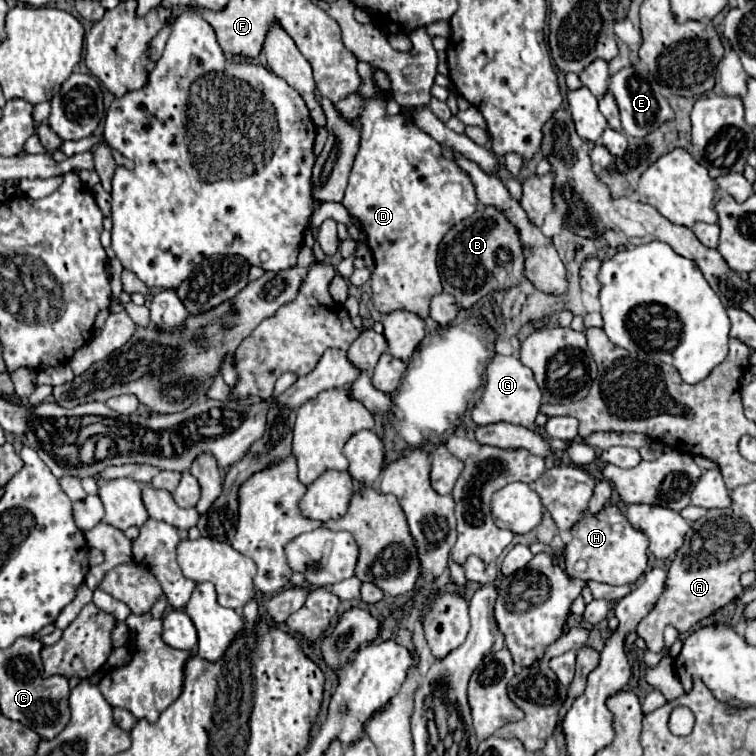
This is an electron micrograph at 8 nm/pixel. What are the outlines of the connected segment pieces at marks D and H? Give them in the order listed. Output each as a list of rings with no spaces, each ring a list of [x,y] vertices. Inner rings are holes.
[[[357,93],[337,103],[337,109],[349,117],[359,117],[361,121],[361,145],[355,157],[355,165],[349,175],[349,185],[345,189],[343,205],[347,211],[359,219],[361,229],[367,233],[367,241],[371,253],[375,257],[375,271],[371,275],[371,289],[373,289],[373,303],[377,311],[391,313],[395,309],[405,309],[417,313],[419,317],[429,315],[429,301],[435,293],[441,293],[441,281],[437,273],[437,247],[443,235],[457,225],[459,221],[467,219],[477,209],[475,187],[467,173],[463,173],[453,161],[441,155],[441,145],[429,137],[419,127],[407,123],[403,115],[385,115],[385,101],[371,99],[361,101]]]
[[[607,503],[599,513],[585,511],[585,515],[573,525],[571,535],[573,539],[565,547],[565,573],[571,579],[625,585],[635,583],[647,569],[647,535],[633,529],[621,509],[613,503]]]

